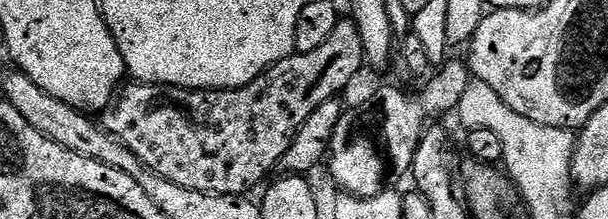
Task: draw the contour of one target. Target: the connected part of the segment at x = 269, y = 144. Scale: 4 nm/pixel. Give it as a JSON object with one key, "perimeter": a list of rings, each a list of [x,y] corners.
{"perimeter":[[[341,20],[337,24],[337,28],[333,28],[333,36],[329,36],[329,40],[325,40],[325,44],[321,44],[321,48],[313,48],[313,52],[305,52],[304,54],[298,52],[290,54],[287,58],[281,59],[275,66],[267,69],[261,77],[254,78],[247,86],[239,86],[235,90],[186,90],[180,86],[156,86],[154,82],[130,84],[131,86],[124,85],[118,91],[115,101],[102,111],[101,125],[125,148],[129,148],[129,152],[133,152],[133,156],[137,156],[137,160],[142,166],[146,166],[147,169],[159,174],[165,180],[169,180],[173,184],[181,184],[181,188],[189,188],[193,192],[243,196],[251,192],[247,190],[253,189],[271,169],[274,171],[278,167],[279,161],[285,156],[285,152],[289,152],[291,139],[295,137],[295,133],[301,128],[301,124],[305,124],[305,120],[309,120],[309,116],[313,116],[313,111],[316,108],[321,108],[321,104],[325,104],[325,100],[339,98],[342,95],[342,90],[358,76],[359,69],[364,69],[364,66],[365,59],[361,36],[357,32],[354,22]]]}

